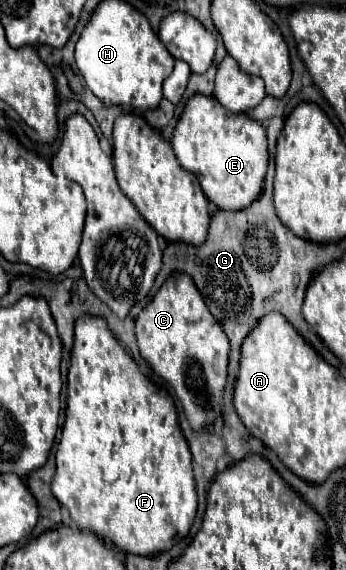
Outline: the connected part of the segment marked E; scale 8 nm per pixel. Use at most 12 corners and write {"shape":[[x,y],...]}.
{"shape":[[194,95],[172,149],[224,211],[258,199],[262,123]]}

